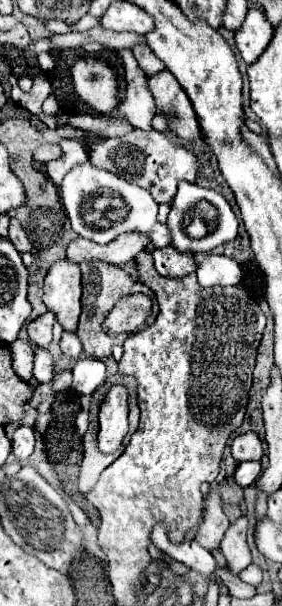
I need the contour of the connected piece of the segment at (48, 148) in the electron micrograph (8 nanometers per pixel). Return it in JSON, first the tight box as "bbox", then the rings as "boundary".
{"bbox":[34,145,62,163],"boundary":[[[42,145],[42,147],[38,147],[36,151],[34,151],[34,159],[38,161],[38,163],[48,163],[48,161],[52,161],[52,159],[58,159],[58,157],[62,157],[62,149],[60,149],[60,145]]]}

